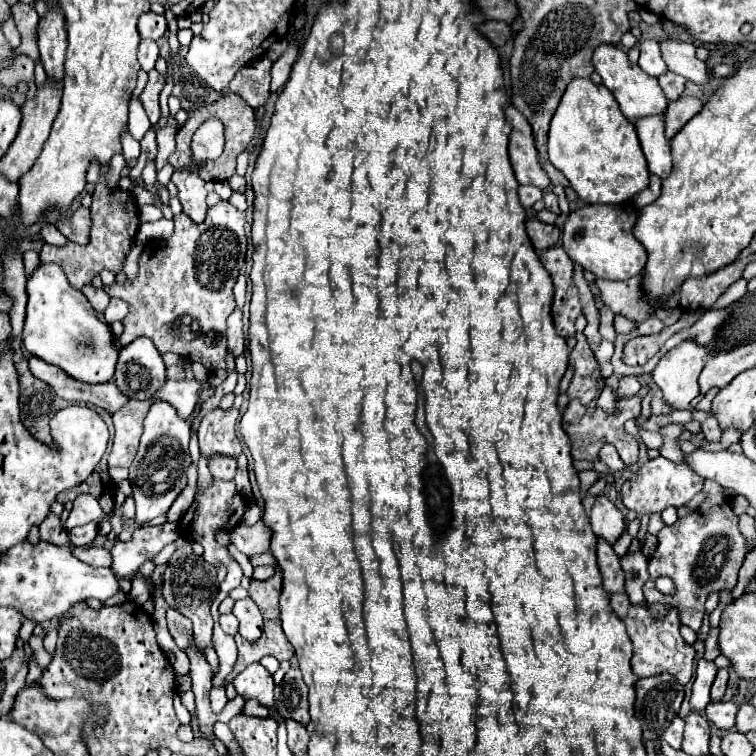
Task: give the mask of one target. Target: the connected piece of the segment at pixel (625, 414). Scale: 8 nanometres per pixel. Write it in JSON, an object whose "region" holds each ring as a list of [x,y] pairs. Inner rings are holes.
{"region":[[[632,396],[632,398],[624,398],[624,400],[618,400],[616,402],[616,412],[614,414],[608,414],[606,410],[602,408],[586,408],[582,406],[578,400],[570,400],[568,408],[564,410],[564,430],[568,432],[570,440],[572,440],[572,458],[574,460],[588,460],[588,462],[598,462],[598,452],[604,444],[612,444],[616,446],[620,458],[624,460],[626,466],[632,466],[634,462],[637,462],[639,457],[639,444],[633,436],[630,436],[626,430],[624,430],[624,422],[626,420],[632,420],[640,414],[642,410],[642,398],[640,396]]]}

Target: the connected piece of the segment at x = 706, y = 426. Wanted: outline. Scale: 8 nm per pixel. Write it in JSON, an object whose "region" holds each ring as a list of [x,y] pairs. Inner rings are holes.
{"region":[[[710,417],[701,423],[701,432],[708,441],[720,442],[722,437],[722,430],[714,417]]]}

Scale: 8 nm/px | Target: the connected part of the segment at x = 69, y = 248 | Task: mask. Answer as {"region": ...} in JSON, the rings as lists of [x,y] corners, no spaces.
{"region":[[[102,166],[100,170],[100,180],[94,186],[92,194],[92,206],[90,206],[90,242],[88,244],[76,244],[76,242],[66,242],[64,246],[50,246],[42,244],[40,250],[40,260],[42,262],[56,262],[62,266],[62,270],[68,276],[68,282],[74,288],[82,288],[86,284],[92,284],[94,276],[98,276],[102,270],[110,270],[114,274],[120,274],[124,268],[124,260],[130,252],[130,246],[136,238],[140,218],[138,218],[138,206],[132,202],[134,196],[128,190],[122,188],[112,188],[106,182],[110,166]]]}

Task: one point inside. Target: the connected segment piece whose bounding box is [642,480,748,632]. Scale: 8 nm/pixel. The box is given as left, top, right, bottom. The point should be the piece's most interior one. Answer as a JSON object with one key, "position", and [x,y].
{"position":[703,552]}

